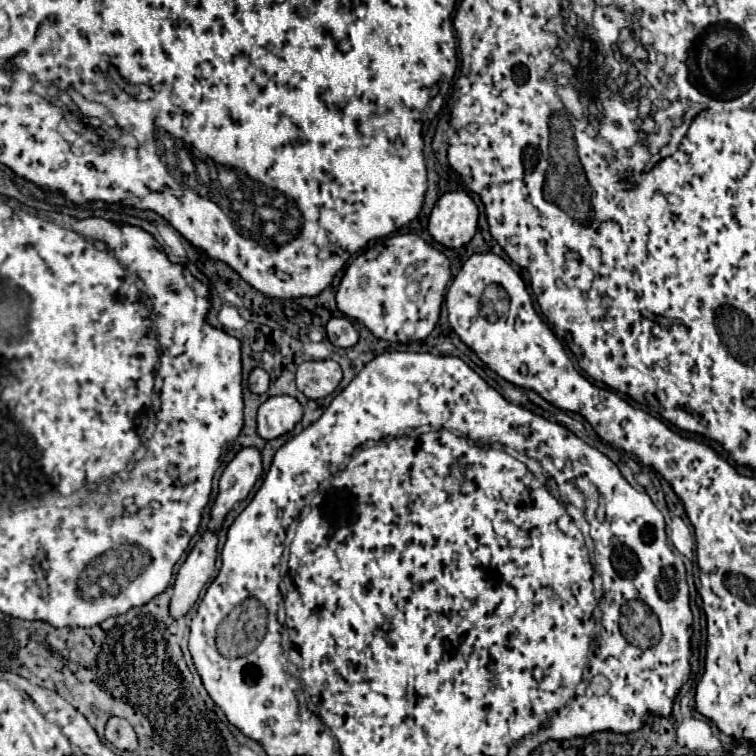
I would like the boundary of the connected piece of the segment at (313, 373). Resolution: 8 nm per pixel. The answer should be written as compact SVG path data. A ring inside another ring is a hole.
M308 360L296 372L296 386L310 400L326 398L336 390L340 380L342 370L334 360Z

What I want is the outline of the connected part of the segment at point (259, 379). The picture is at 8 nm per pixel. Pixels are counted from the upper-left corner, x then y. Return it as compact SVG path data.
M254 368L250 372L250 376L248 376L248 388L250 388L250 392L264 394L268 390L268 384L270 384L270 376L266 374L266 370Z

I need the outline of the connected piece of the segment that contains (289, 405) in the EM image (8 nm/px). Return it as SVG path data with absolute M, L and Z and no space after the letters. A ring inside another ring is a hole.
M272 396L258 408L258 436L264 440L290 432L302 418L302 406L292 396Z

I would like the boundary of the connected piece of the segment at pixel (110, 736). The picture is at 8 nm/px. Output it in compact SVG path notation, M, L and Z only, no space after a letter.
M112 716L106 724L106 740L112 742L118 750L136 750L138 748L138 738L134 728L128 724L124 718Z

